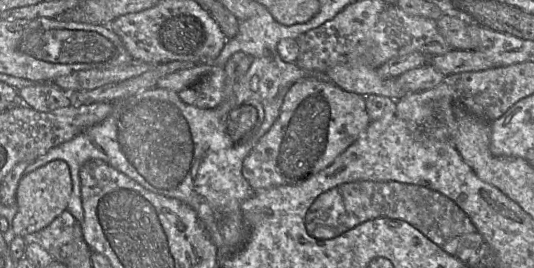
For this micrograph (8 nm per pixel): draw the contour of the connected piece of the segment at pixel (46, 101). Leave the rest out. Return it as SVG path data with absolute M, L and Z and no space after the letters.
M36 83L17 91L20 101L38 112L52 112L71 105L69 94L54 83Z

